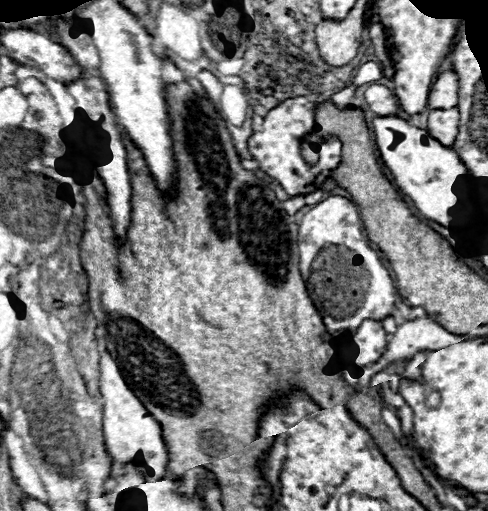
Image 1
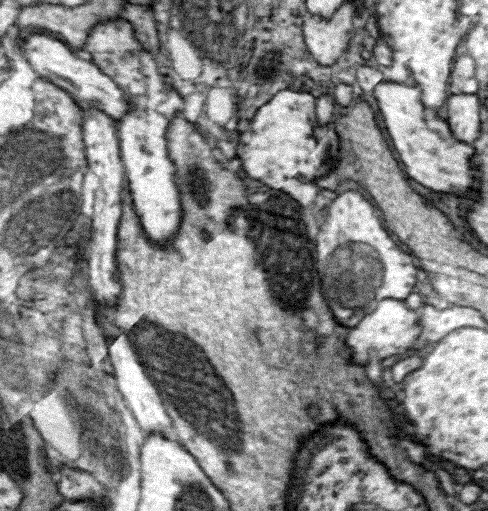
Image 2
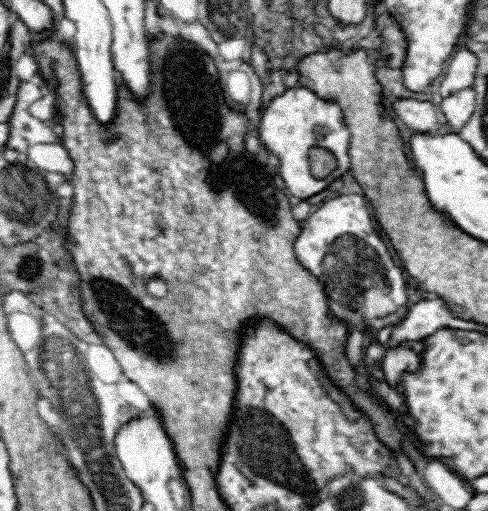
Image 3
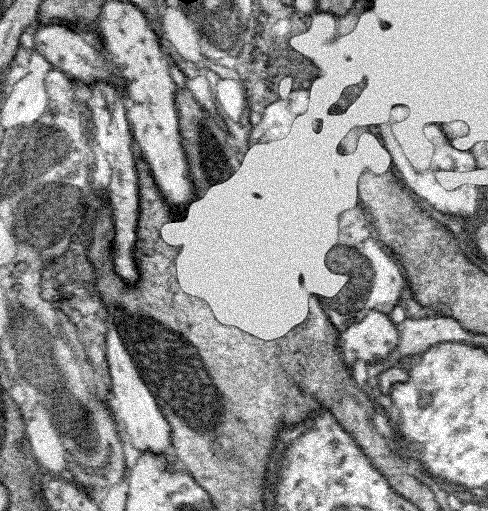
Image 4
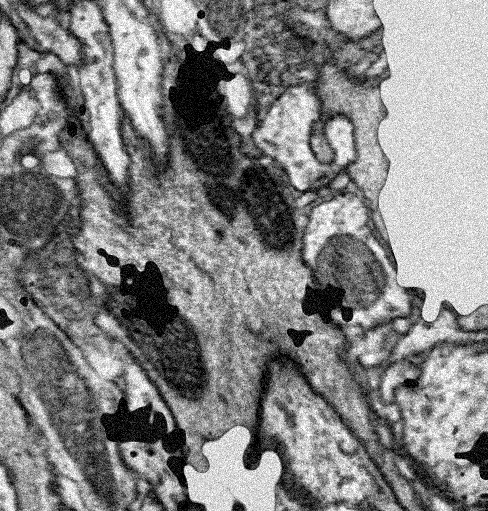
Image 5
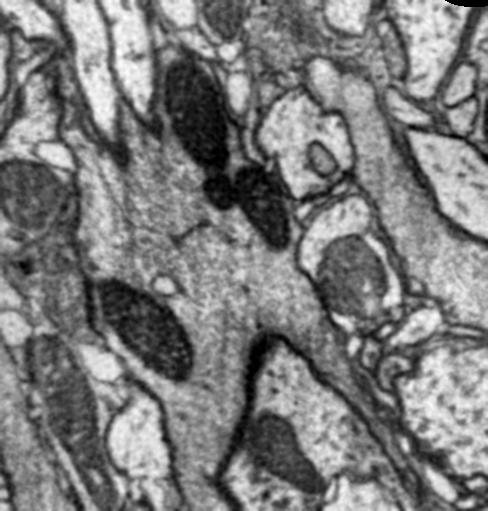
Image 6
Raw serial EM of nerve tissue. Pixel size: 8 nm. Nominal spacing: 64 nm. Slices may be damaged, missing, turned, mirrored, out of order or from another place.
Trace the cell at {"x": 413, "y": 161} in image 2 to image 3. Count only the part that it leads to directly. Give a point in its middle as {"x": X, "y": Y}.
{"x": 457, "y": 183}

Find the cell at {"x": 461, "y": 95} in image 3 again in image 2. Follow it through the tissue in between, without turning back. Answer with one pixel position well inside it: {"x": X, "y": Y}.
{"x": 463, "y": 112}

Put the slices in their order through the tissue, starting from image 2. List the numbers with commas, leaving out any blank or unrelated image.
2, 4, 1, 5, 6, 3

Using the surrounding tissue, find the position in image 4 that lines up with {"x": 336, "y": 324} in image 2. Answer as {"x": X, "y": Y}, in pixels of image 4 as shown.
{"x": 325, "y": 328}

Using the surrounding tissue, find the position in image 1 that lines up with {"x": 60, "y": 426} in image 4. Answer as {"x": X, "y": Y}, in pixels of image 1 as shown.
{"x": 36, "y": 436}

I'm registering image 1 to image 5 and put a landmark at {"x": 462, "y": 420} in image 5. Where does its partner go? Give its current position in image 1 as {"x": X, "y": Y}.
{"x": 469, "y": 407}

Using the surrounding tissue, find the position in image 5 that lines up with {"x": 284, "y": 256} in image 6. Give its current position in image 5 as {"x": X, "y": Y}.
{"x": 285, "y": 245}

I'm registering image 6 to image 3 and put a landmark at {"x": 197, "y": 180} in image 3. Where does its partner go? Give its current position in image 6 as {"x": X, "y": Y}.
{"x": 200, "y": 184}

